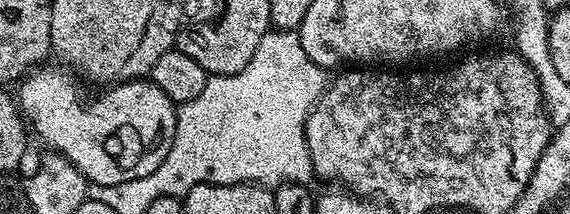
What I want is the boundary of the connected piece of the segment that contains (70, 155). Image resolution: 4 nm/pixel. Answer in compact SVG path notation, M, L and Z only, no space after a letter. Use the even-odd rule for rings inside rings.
M39 67L31 71L21 81L22 89L16 92L19 107L23 115L36 128L37 134L50 142L57 153L65 156L84 173L90 184L116 186L120 182L132 182L132 178L144 178L164 162L168 150L172 150L172 138L176 134L178 114L176 106L149 79L130 80L126 84L115 84L107 87L103 96L85 104L76 96L72 88L66 88L70 80L61 72L63 69Z

